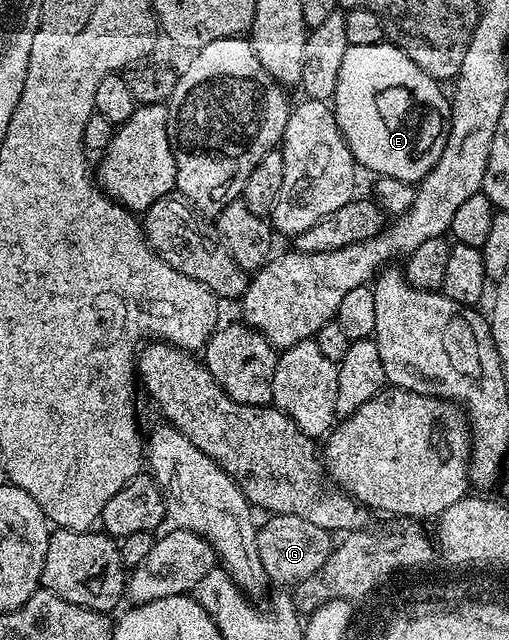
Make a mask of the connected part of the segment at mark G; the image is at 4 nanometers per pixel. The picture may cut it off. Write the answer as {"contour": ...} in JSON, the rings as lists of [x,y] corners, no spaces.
{"contour":[[[296,516],[266,517],[267,521],[257,528],[257,554],[261,554],[261,566],[265,566],[265,574],[272,585],[300,584],[312,574],[318,574],[321,566],[329,558],[333,547],[332,533],[326,532],[321,526],[313,526],[313,522],[305,522],[305,518]]]}

